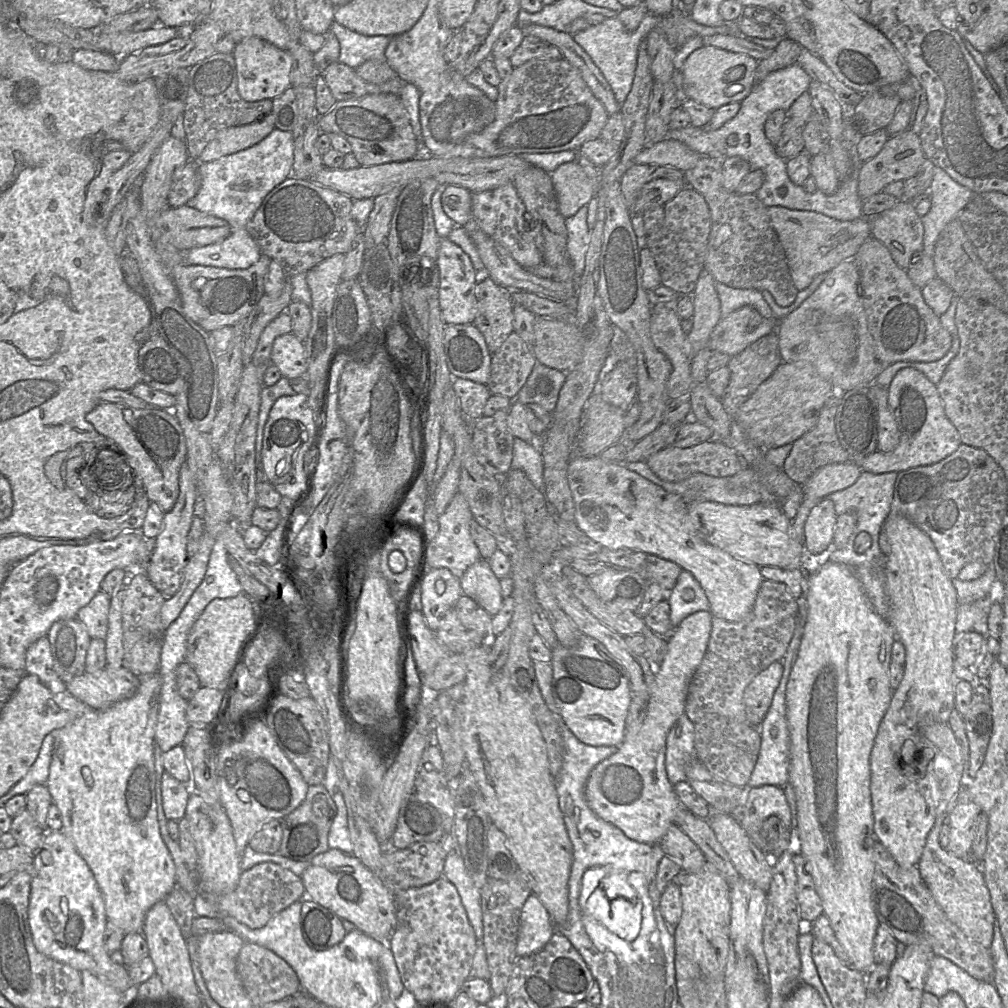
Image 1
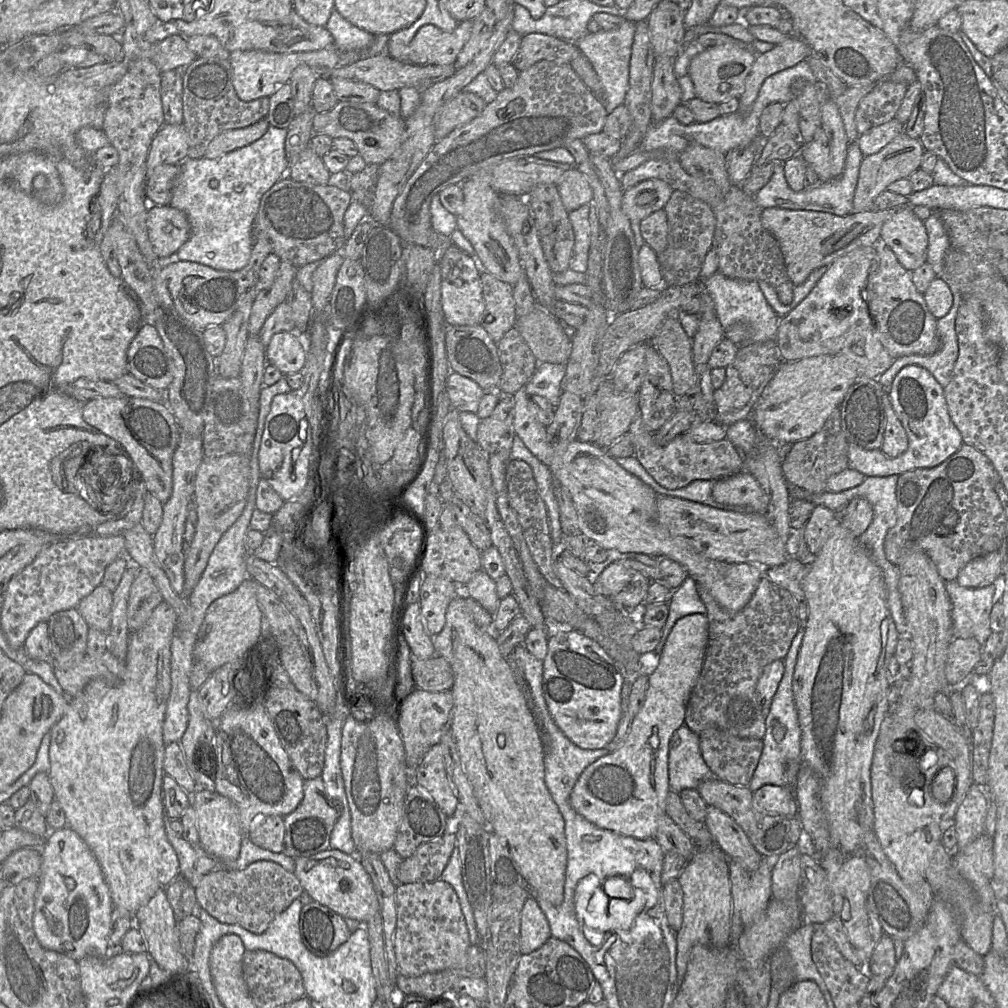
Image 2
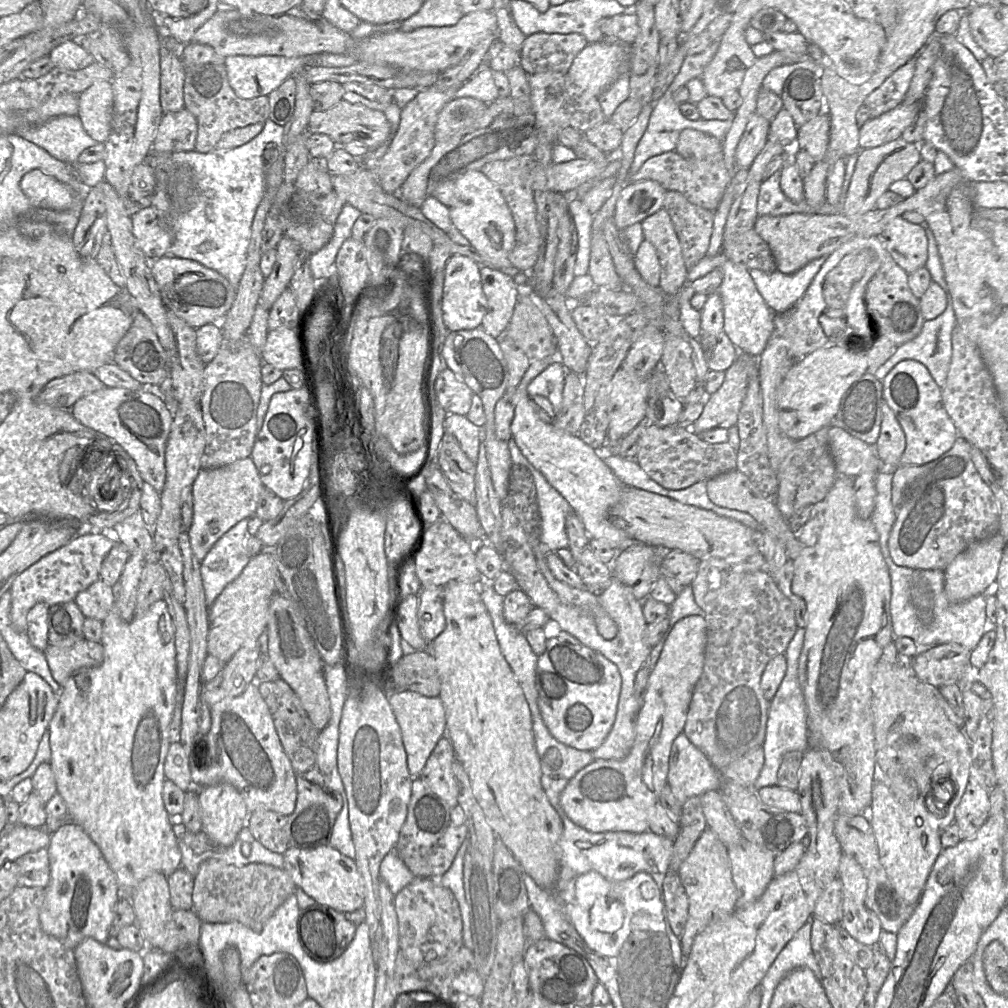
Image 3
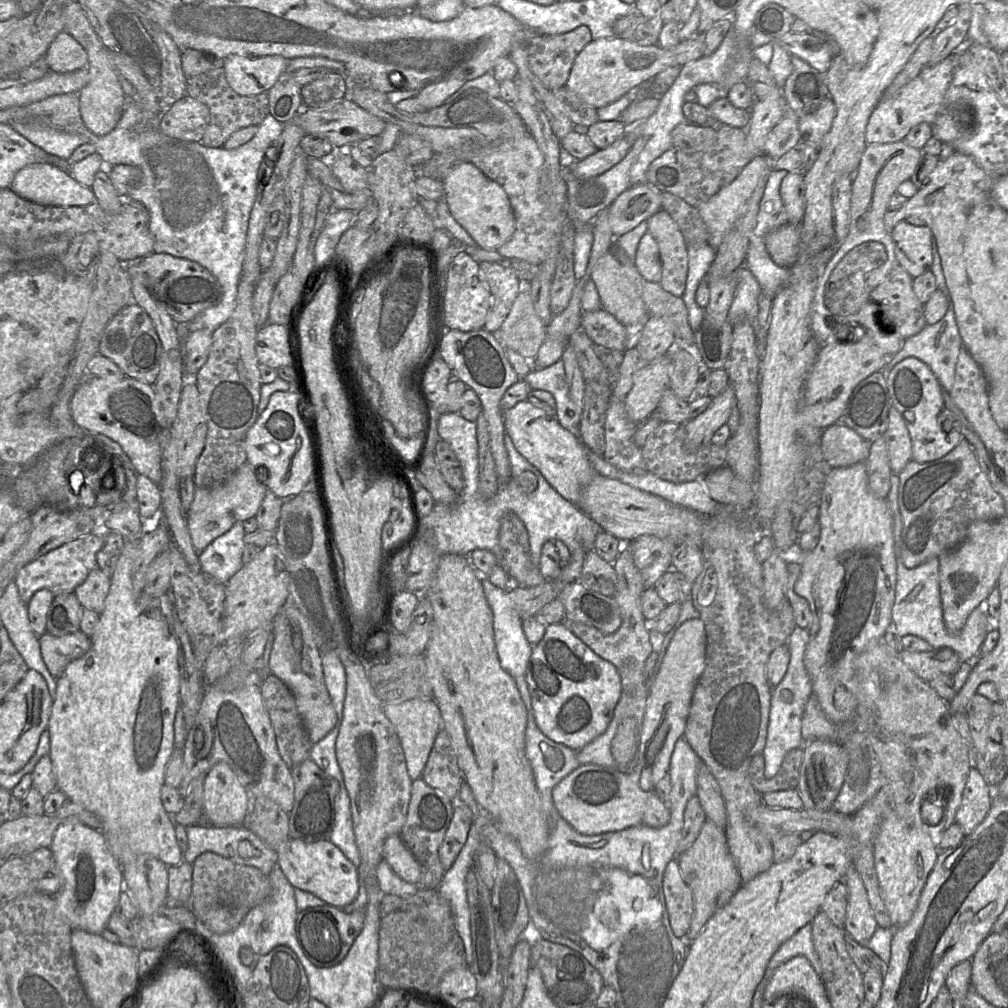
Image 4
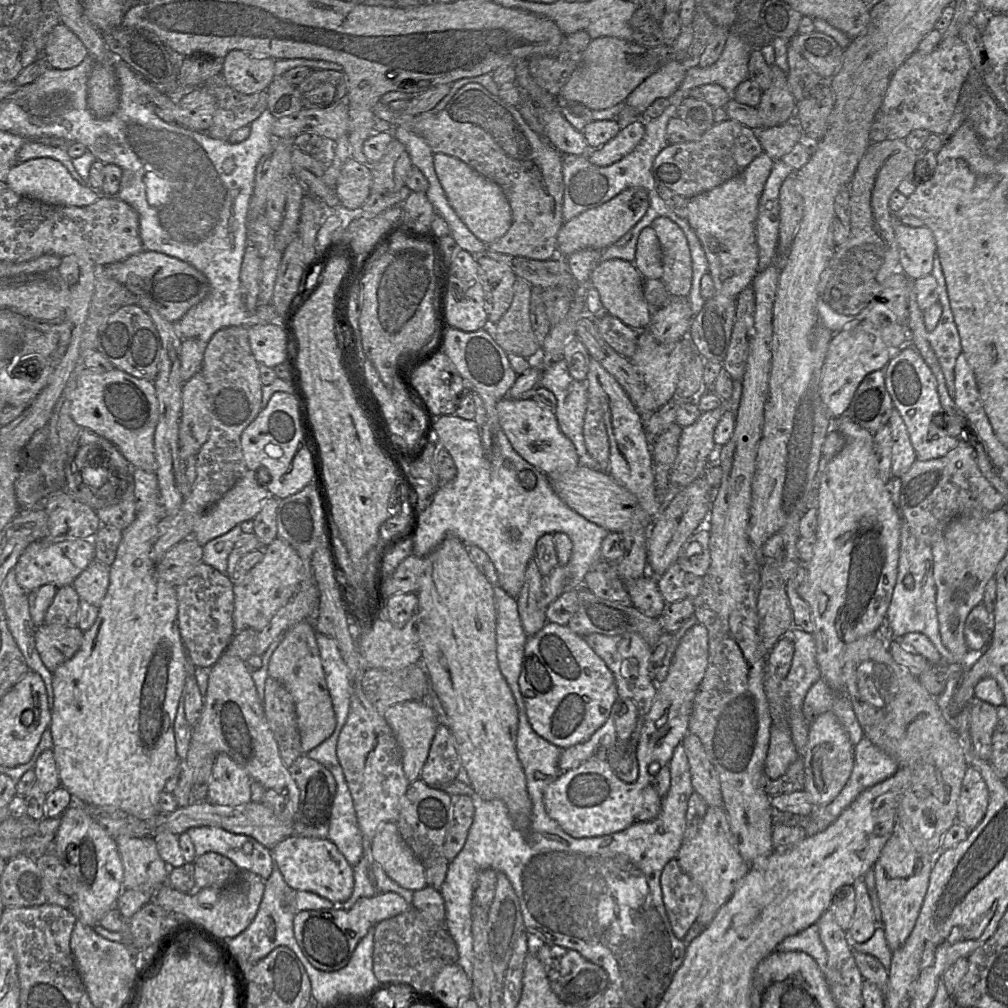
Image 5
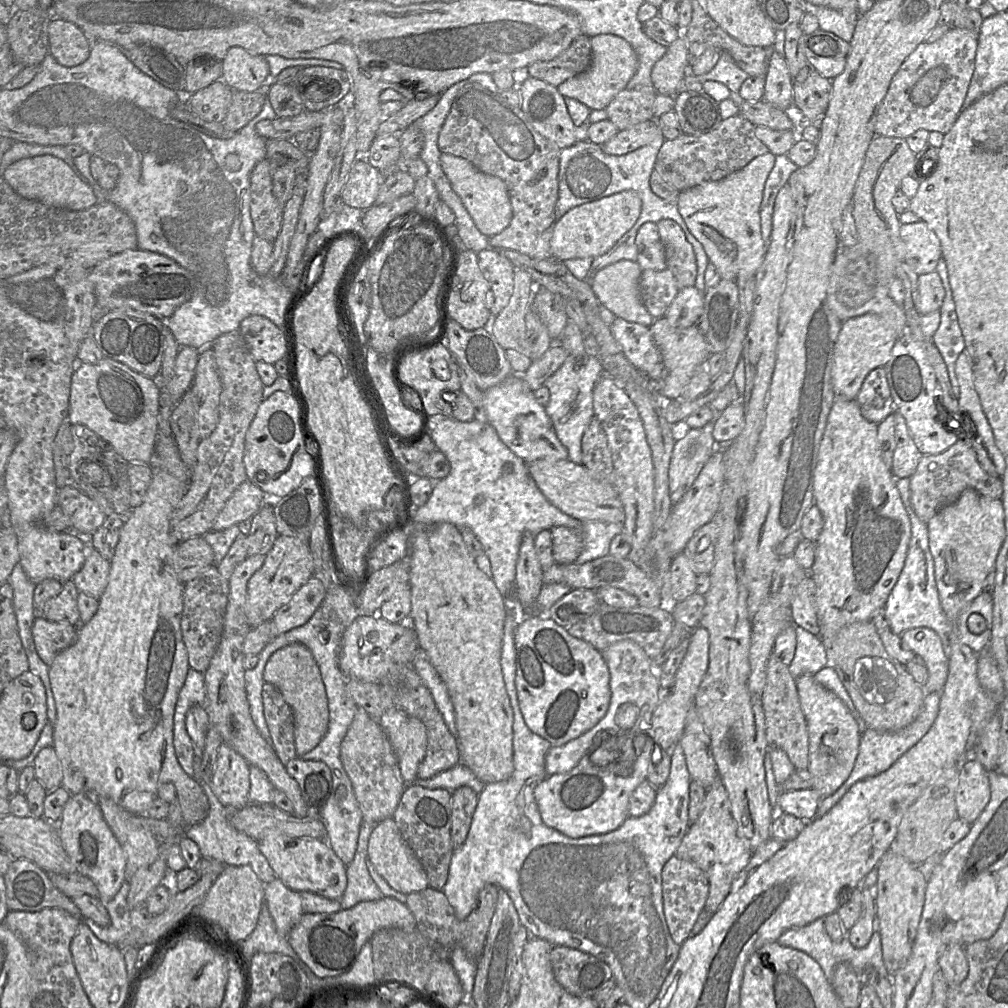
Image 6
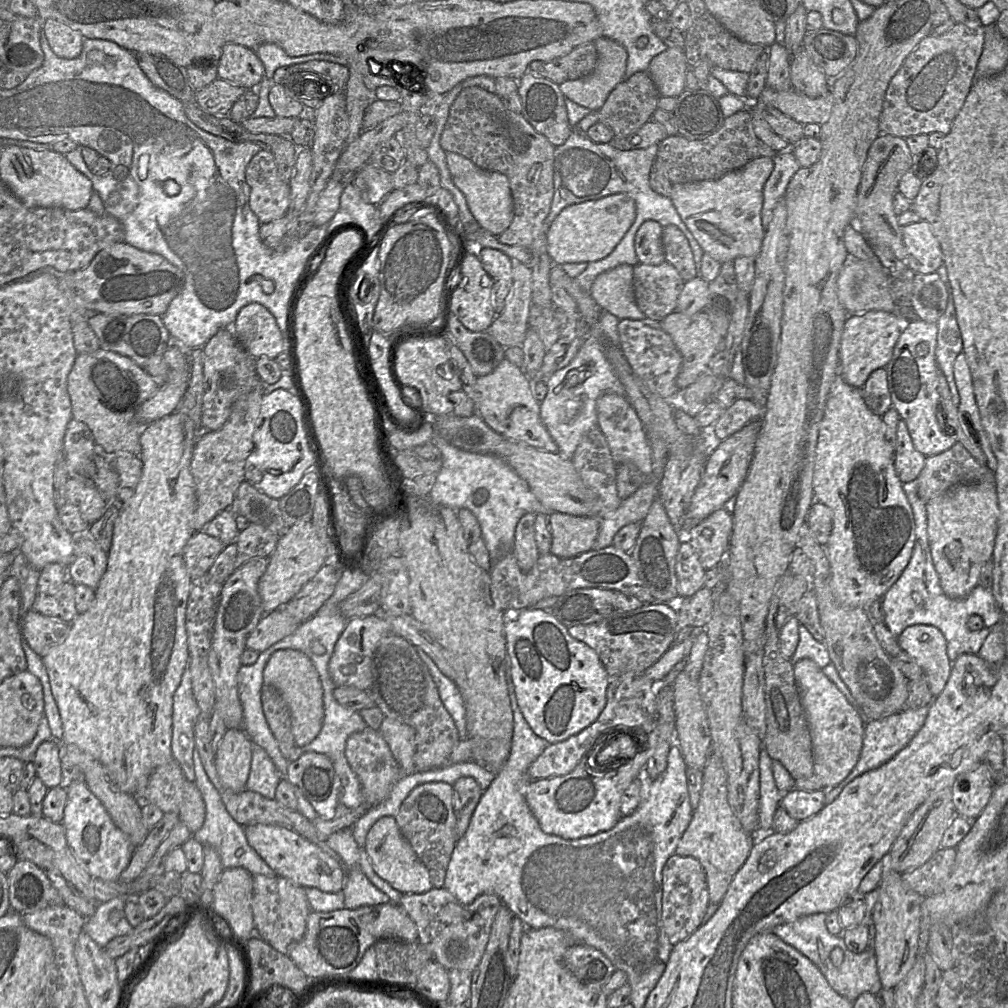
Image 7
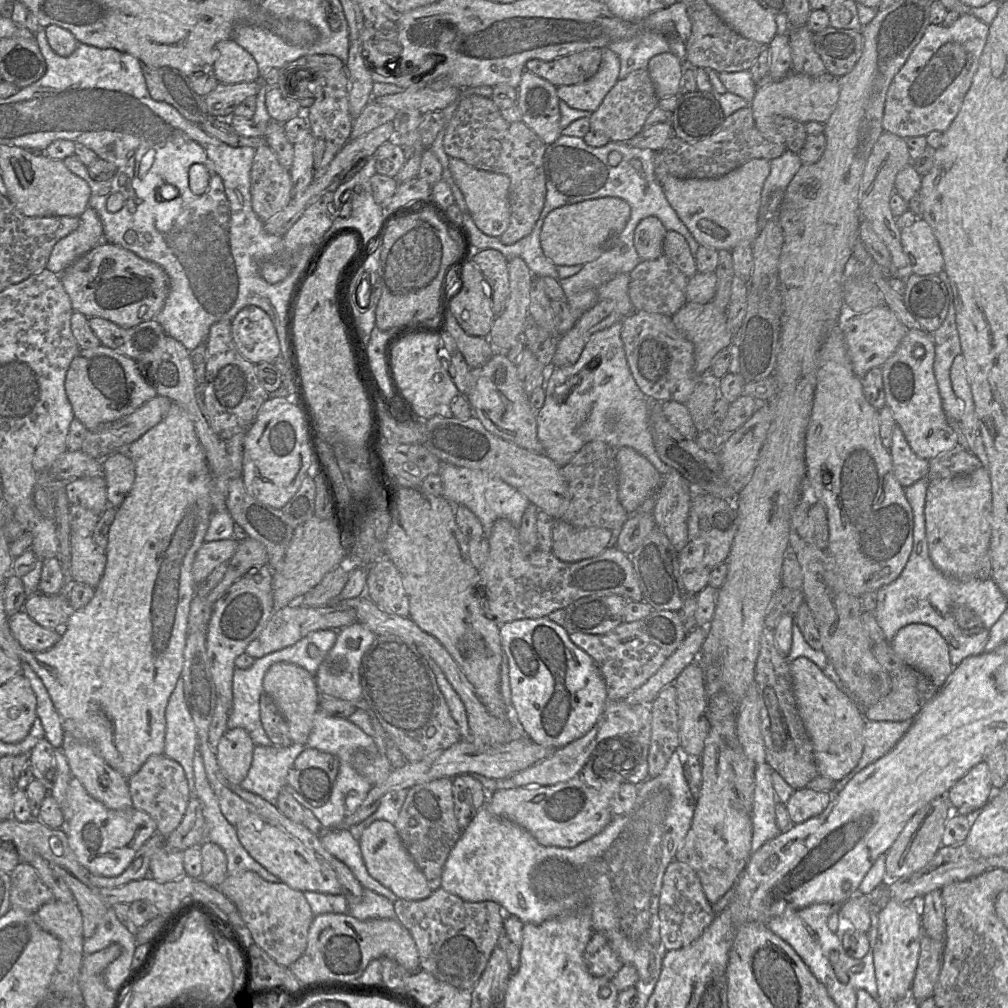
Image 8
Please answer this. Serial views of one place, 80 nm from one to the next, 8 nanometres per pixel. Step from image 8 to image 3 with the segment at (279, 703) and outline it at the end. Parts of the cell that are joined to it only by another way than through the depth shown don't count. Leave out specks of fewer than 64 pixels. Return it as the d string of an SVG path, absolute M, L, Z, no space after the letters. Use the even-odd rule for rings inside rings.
M273 594L265 632L268 633L268 656L280 678L293 689L311 722L321 732L331 717L330 700L324 679L324 662L293 599Z

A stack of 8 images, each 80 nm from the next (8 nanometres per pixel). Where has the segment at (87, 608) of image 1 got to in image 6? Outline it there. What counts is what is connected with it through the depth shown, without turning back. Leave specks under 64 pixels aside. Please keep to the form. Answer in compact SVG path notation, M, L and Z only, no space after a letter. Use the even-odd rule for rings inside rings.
M88 546L84 564L71 581L78 592L86 593L98 600L107 586L109 569L110 562Z

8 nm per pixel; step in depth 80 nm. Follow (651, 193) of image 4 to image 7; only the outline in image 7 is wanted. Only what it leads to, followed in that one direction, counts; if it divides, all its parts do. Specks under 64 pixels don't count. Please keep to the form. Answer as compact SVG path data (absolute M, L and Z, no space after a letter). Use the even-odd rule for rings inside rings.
M616 193L564 208L547 232L547 251L556 265L594 262L609 255L633 224L636 205L626 193Z

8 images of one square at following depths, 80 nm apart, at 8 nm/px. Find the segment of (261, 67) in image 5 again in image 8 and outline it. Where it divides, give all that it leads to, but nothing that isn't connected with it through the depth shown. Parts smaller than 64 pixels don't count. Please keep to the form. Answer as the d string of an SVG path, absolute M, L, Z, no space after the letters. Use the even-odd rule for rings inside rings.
M234 40L216 45L212 71L219 83L239 84L260 80L258 65L253 56Z

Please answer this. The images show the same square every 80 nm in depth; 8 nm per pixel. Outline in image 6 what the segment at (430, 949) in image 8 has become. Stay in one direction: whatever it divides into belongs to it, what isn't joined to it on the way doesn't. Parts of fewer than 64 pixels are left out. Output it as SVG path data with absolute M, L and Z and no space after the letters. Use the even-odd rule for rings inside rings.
M487 884L479 893L476 905L465 920L459 920L454 909L449 904L442 891L430 886L423 891L407 895L405 905L410 910L416 921L416 929L425 937L435 941L445 948L461 947L473 960L478 960L484 950L491 920L496 910L499 887Z

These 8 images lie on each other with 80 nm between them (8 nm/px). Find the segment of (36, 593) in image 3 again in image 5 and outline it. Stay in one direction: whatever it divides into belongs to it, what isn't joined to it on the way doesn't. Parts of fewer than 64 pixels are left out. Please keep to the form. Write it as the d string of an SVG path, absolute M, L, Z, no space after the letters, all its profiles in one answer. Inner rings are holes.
M68 539L60 542L36 540L25 548L14 566L14 571L18 585L29 593L46 584L57 588L72 585L75 578L93 559L95 547L91 539Z

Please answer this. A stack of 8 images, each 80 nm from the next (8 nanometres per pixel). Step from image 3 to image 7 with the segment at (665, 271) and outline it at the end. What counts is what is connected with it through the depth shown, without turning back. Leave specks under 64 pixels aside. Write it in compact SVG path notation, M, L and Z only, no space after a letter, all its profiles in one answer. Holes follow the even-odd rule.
M675 225L663 227L662 242L666 261L678 271L684 282L697 276L690 244L684 233Z

